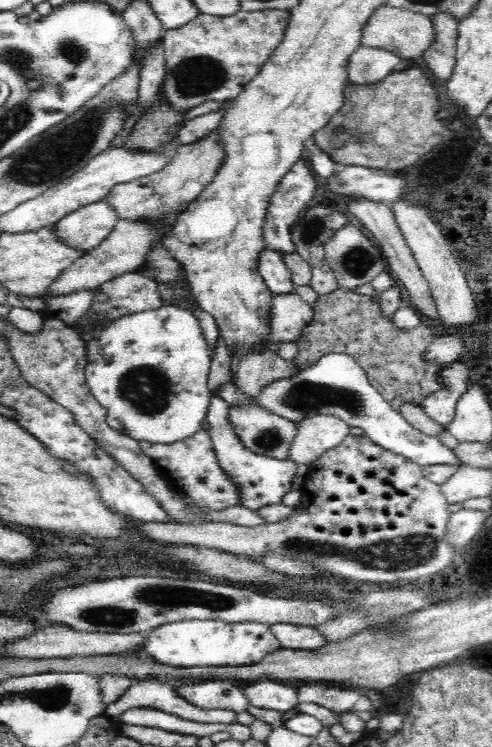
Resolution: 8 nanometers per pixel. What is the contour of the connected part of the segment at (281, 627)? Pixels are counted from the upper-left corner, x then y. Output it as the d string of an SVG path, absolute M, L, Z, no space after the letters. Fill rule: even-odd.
M278 622L278 624L270 625L270 630L275 640L284 649L316 650L330 643L316 630L316 626Z

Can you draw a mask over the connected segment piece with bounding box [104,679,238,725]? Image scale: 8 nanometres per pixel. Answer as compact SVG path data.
M145 679L144 681L134 681L131 688L118 700L114 702L110 707L106 709L104 716L108 716L110 719L118 722L120 716L128 710L149 707L157 710L172 714L174 716L180 716L184 720L188 720L196 723L211 723L211 724L222 724L222 725L234 725L237 724L238 713L232 710L206 710L200 709L182 696L176 693L176 687L170 683L156 681L156 679Z

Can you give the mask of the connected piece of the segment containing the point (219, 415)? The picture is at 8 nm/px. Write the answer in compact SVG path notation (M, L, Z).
M212 394L211 403L207 412L208 432L212 439L212 447L215 450L219 465L226 473L230 482L239 486L239 499L244 508L260 510L270 504L282 503L282 497L292 490L292 480L303 468L290 459L278 460L263 454L254 454L248 450L236 436L234 427L229 421L230 405L218 395Z

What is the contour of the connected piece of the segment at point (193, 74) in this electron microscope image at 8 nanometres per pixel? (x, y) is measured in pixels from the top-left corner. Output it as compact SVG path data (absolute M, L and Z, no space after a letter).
M240 9L225 17L198 13L184 26L165 31L161 41L166 70L160 93L182 113L208 100L238 98L282 42L290 15L288 10L278 9L254 12Z

